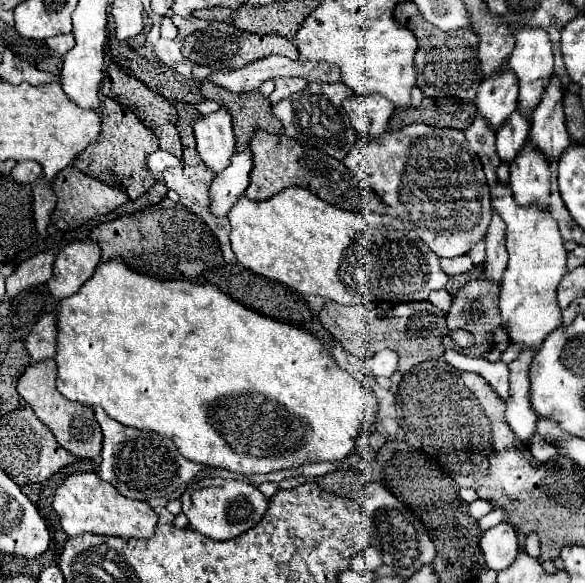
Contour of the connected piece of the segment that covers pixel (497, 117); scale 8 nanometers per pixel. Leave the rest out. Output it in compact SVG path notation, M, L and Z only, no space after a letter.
M507 65L483 79L477 91L477 107L493 129L497 129L509 117L509 113L517 109L517 93L517 75L507 69Z

